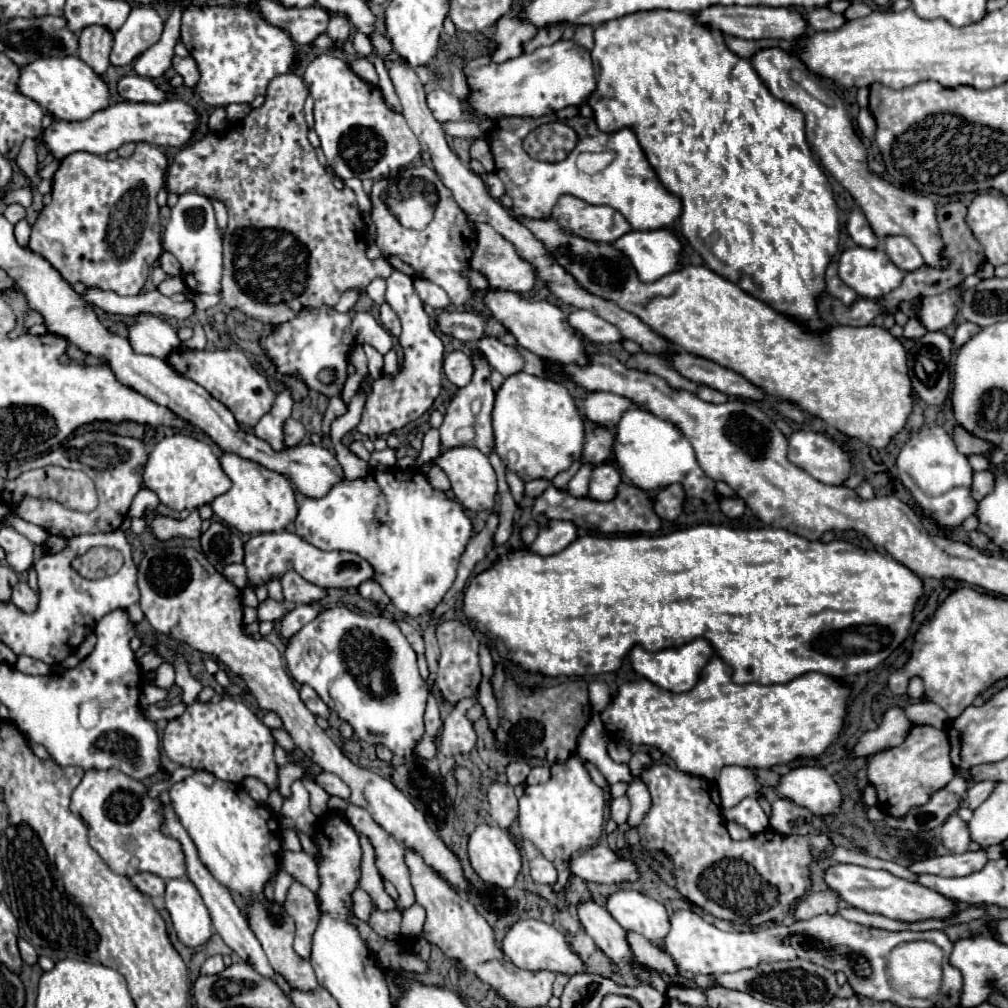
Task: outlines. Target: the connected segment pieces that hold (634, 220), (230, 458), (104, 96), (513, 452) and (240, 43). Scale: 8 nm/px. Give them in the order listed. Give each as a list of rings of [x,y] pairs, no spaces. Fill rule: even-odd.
[[[576,115],[568,119],[568,125],[578,133],[578,145],[574,151],[560,163],[542,163],[526,157],[526,151],[522,149],[522,137],[530,133],[530,129],[538,127],[540,121],[548,119],[520,119],[520,117],[502,117],[496,123],[496,131],[492,129],[488,135],[488,143],[496,161],[494,173],[502,179],[506,187],[506,195],[514,201],[511,207],[512,215],[524,215],[530,219],[542,219],[550,217],[552,207],[556,205],[560,195],[574,195],[582,201],[590,201],[592,205],[608,205],[612,209],[618,209],[626,221],[632,225],[632,229],[660,229],[672,225],[680,213],[682,213],[682,201],[674,193],[666,191],[666,187],[660,183],[658,175],[654,173],[652,165],[648,163],[636,135],[630,129],[620,129],[616,133],[604,133],[598,129],[594,119],[586,119],[582,115]],[[582,151],[614,151],[614,161],[596,175],[586,175],[576,169],[576,157]]]
[[[222,453],[220,463],[224,473],[232,479],[232,489],[212,501],[212,511],[230,527],[240,533],[266,533],[266,531],[284,531],[298,515],[296,495],[288,479],[276,471],[270,471],[254,461],[242,459],[234,453]]]
[[[42,57],[20,69],[18,89],[26,97],[34,99],[40,107],[64,121],[84,121],[94,115],[98,109],[110,105],[110,89],[80,57]]]
[[[524,371],[506,377],[502,387],[496,391],[492,427],[496,453],[522,481],[552,481],[582,455],[584,419],[568,389],[560,381],[548,377],[528,375]]]
[[[190,7],[182,13],[182,43],[194,57],[200,69],[200,81],[196,85],[198,95],[212,107],[228,107],[230,103],[252,103],[254,97],[264,95],[268,83],[292,69],[296,61],[292,37],[274,25],[268,25],[258,13],[250,13],[246,7]]]

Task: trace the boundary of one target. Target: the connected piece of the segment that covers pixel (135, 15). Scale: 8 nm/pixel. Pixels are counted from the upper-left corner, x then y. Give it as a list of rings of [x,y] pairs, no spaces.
[[[152,5],[134,7],[126,23],[114,33],[114,47],[110,53],[110,63],[116,67],[132,63],[148,47],[152,47],[162,35],[164,21]]]

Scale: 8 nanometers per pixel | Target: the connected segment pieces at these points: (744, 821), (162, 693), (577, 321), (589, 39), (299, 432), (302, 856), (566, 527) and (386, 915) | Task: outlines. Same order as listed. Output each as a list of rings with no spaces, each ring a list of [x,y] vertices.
[[[752,797],[742,799],[738,805],[730,807],[730,809],[722,809],[722,819],[724,823],[738,823],[742,827],[746,827],[752,835],[762,833],[768,827],[768,817],[762,811],[760,803]]]
[[[144,685],[142,687],[142,707],[160,703],[166,697],[168,697],[168,689],[160,689],[160,687],[154,687],[154,685]]]
[[[576,309],[574,313],[568,315],[568,321],[578,333],[582,333],[594,343],[612,343],[612,341],[622,339],[620,331],[614,325],[610,325],[608,321],[604,321],[602,317],[586,309]]]
[[[580,25],[576,27],[576,33],[574,33],[574,43],[584,47],[586,51],[590,51],[594,47],[594,27],[588,27],[588,25]]]
[[[290,417],[290,421],[286,421],[286,425],[284,425],[284,445],[288,445],[288,447],[298,445],[304,439],[304,435],[306,435],[304,425]]]
[[[284,851],[282,853],[282,861],[280,861],[280,869],[282,871],[288,871],[296,881],[300,881],[302,885],[306,885],[308,889],[318,891],[318,885],[320,885],[318,865],[304,851],[300,851],[300,853]]]
[[[550,521],[544,525],[536,537],[536,541],[530,545],[530,549],[538,555],[552,555],[568,547],[578,537],[576,525],[572,521]]]
[[[374,909],[370,913],[370,919],[368,919],[368,925],[382,937],[390,937],[391,940],[395,940],[400,934],[402,914],[399,910],[382,912]]]

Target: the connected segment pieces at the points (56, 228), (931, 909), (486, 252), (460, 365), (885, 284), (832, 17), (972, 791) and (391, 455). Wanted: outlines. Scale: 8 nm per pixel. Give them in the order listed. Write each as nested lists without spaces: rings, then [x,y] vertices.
[[[136,143],[136,151],[130,157],[118,157],[114,161],[92,153],[70,153],[62,159],[54,175],[52,203],[40,211],[36,223],[32,225],[28,247],[46,257],[70,285],[80,281],[88,287],[114,291],[118,295],[138,295],[152,265],[162,253],[162,229],[158,221],[160,209],[156,205],[156,195],[164,185],[166,169],[168,159],[164,151],[150,143]]]
[[[836,863],[826,869],[824,881],[850,907],[862,909],[866,913],[878,913],[896,921],[912,923],[912,921],[924,921],[924,919],[944,919],[954,913],[952,901],[946,899],[944,895],[920,883],[900,879],[888,871],[876,871],[860,865],[850,865],[850,863]]]
[[[476,223],[476,233],[478,233],[478,245],[474,249],[474,255],[470,259],[470,267],[482,273],[492,289],[506,289],[514,293],[528,293],[534,287],[536,273],[530,263],[518,257],[514,245],[506,241],[500,233],[494,231],[492,225],[488,223]]]
[[[452,351],[444,359],[444,373],[450,383],[456,387],[464,387],[472,379],[472,361],[466,353],[462,351]]]
[[[852,247],[838,259],[838,277],[864,299],[878,299],[896,289],[904,277],[882,249]]]
[[[818,7],[806,15],[806,21],[810,29],[826,31],[826,29],[840,29],[846,23],[846,17],[840,13],[832,13],[828,7]]]
[[[980,781],[980,783],[974,783],[970,789],[968,789],[968,801],[970,801],[970,809],[976,809],[986,797],[988,797],[988,791],[994,789],[994,783],[992,781]]]
[[[386,447],[384,451],[374,451],[368,465],[374,469],[374,471],[384,471],[384,469],[392,469],[396,463],[396,449],[392,447]]]

